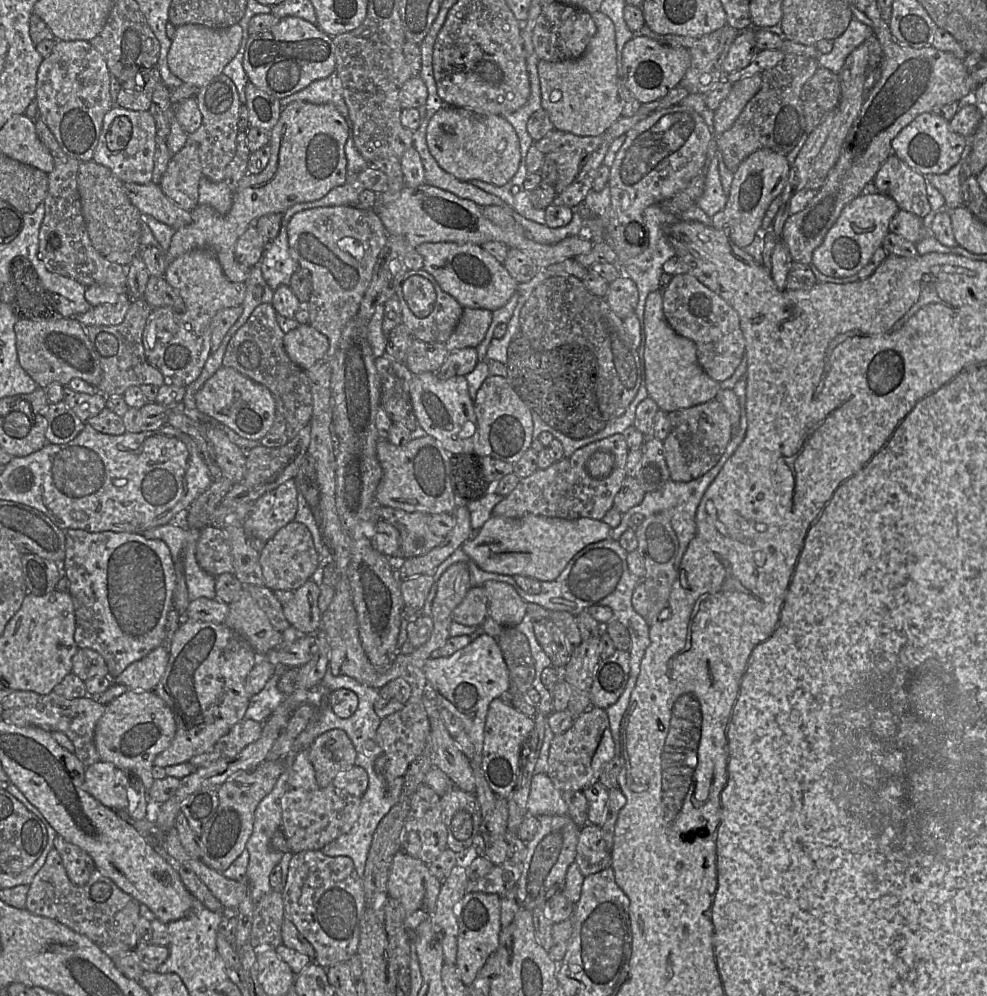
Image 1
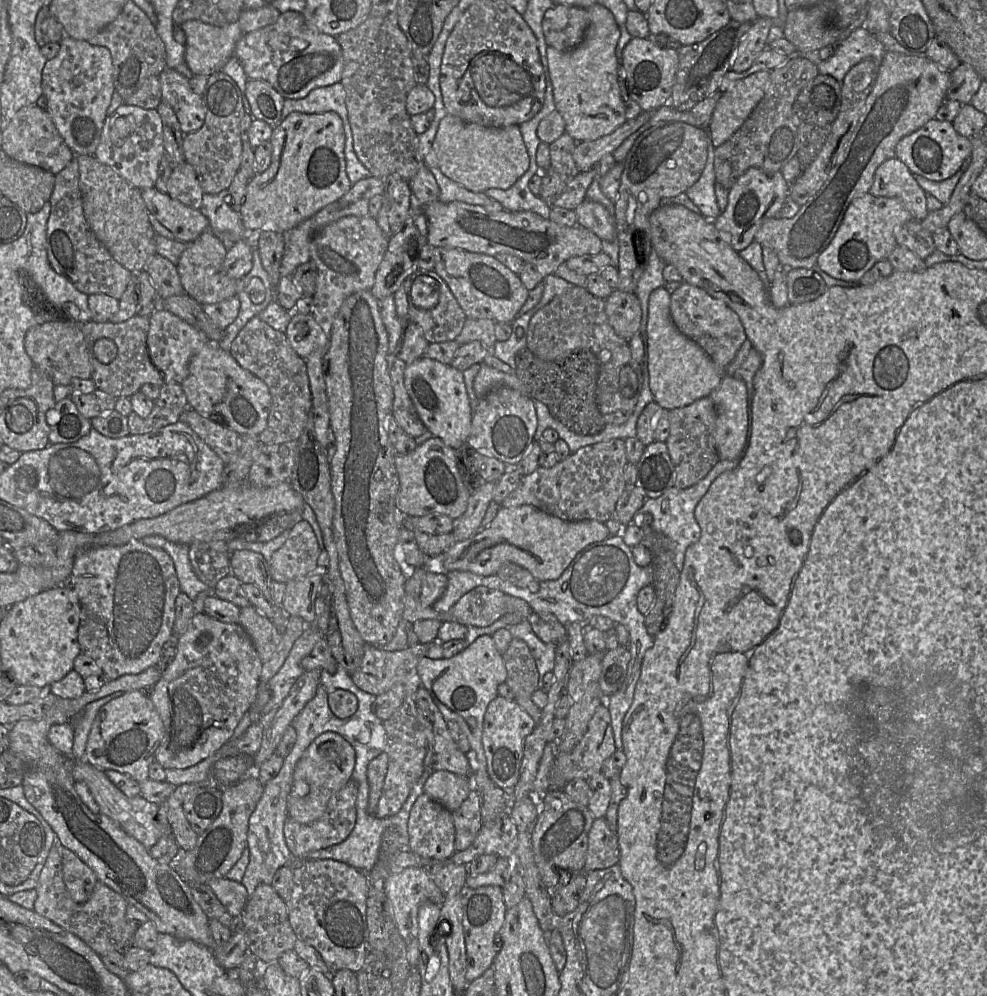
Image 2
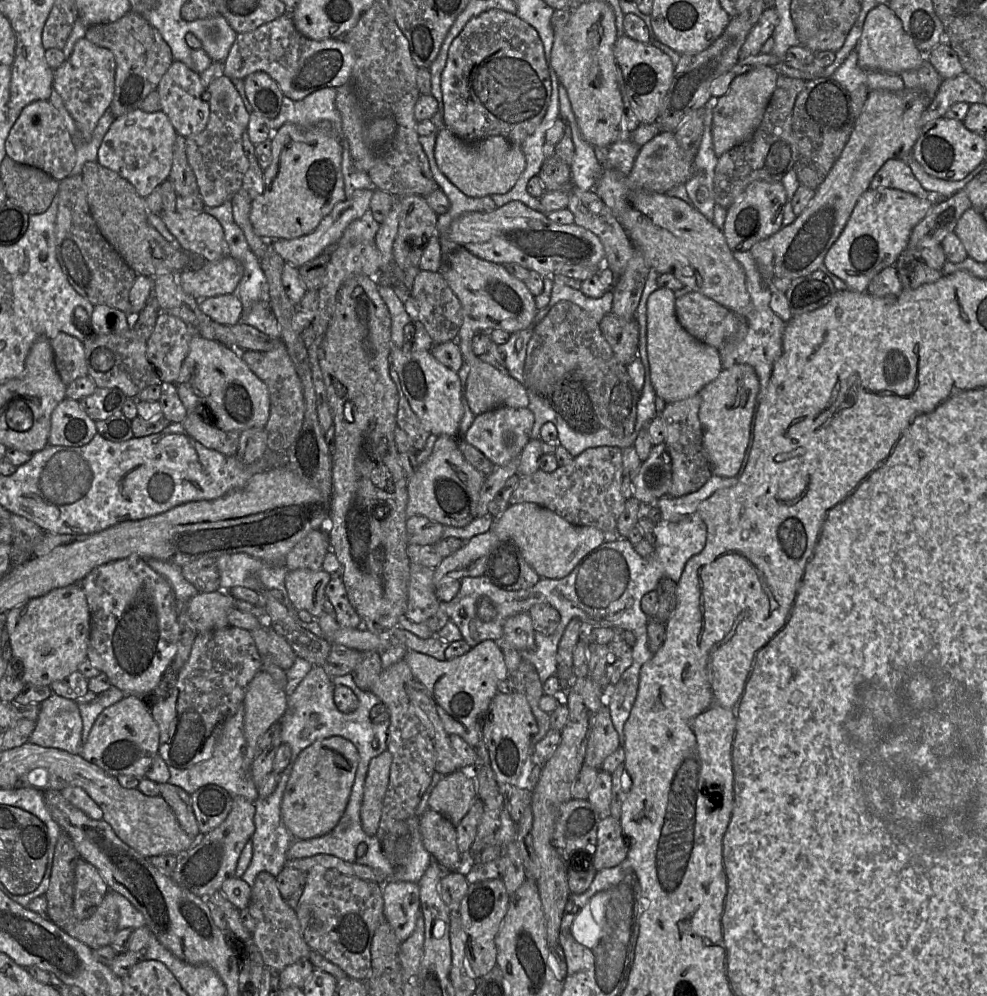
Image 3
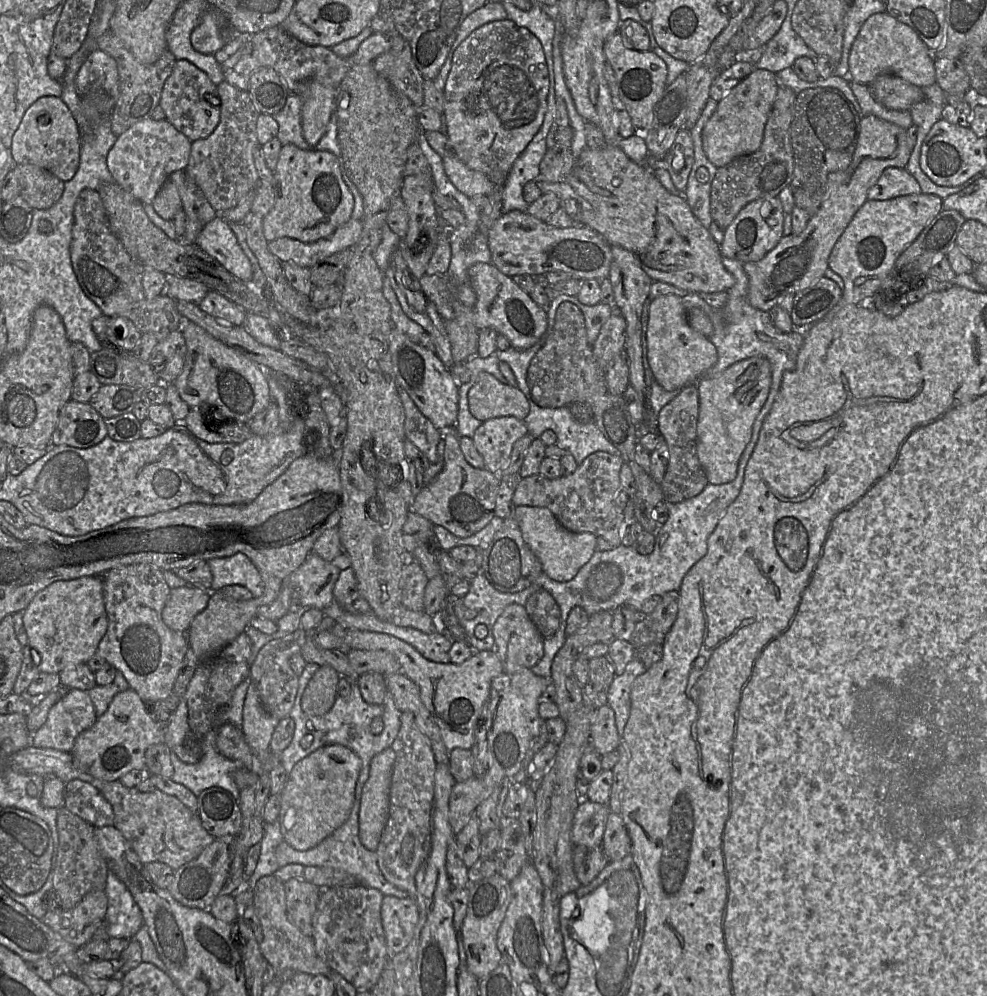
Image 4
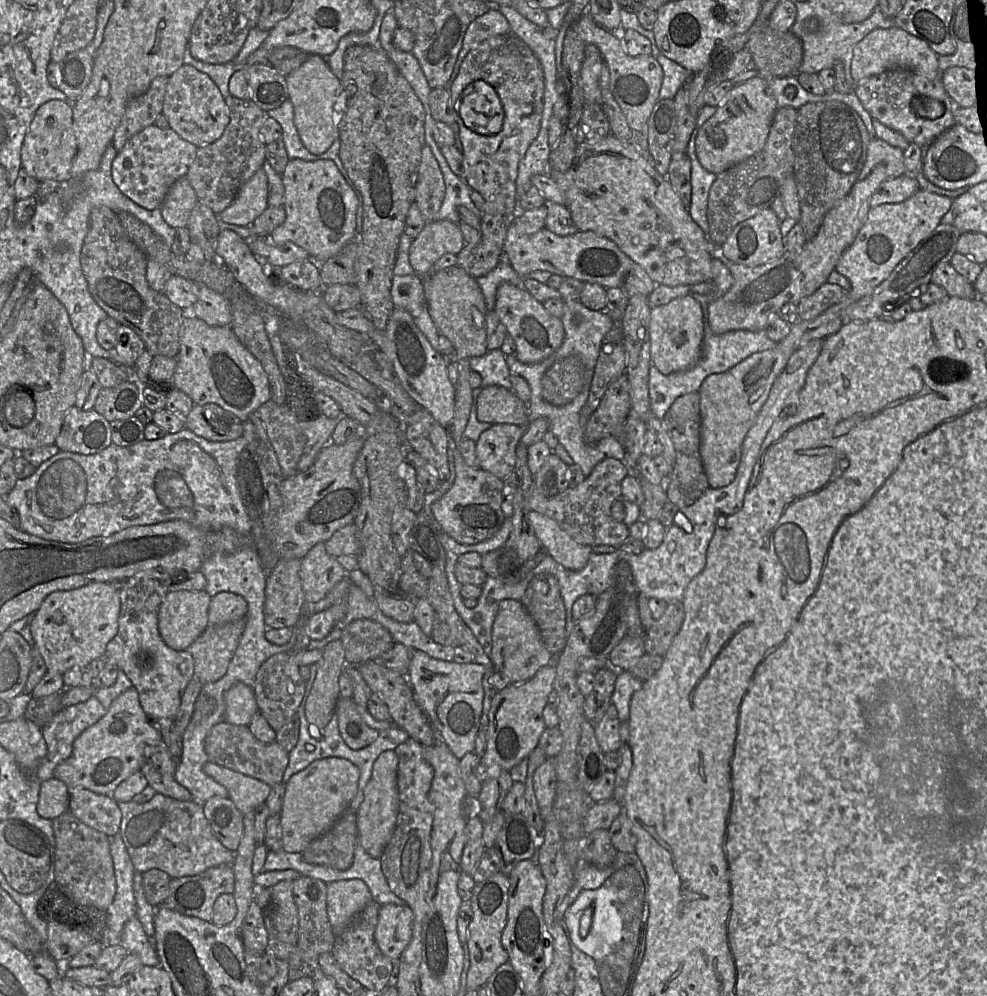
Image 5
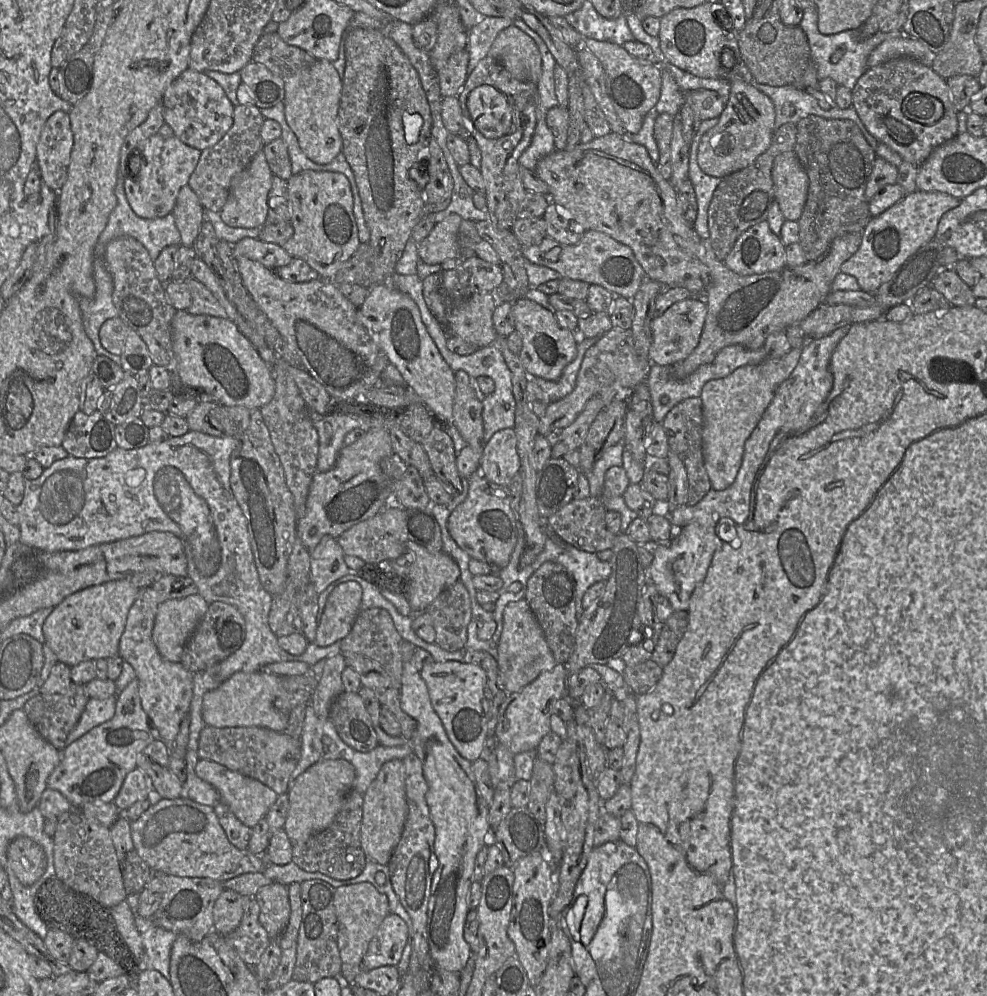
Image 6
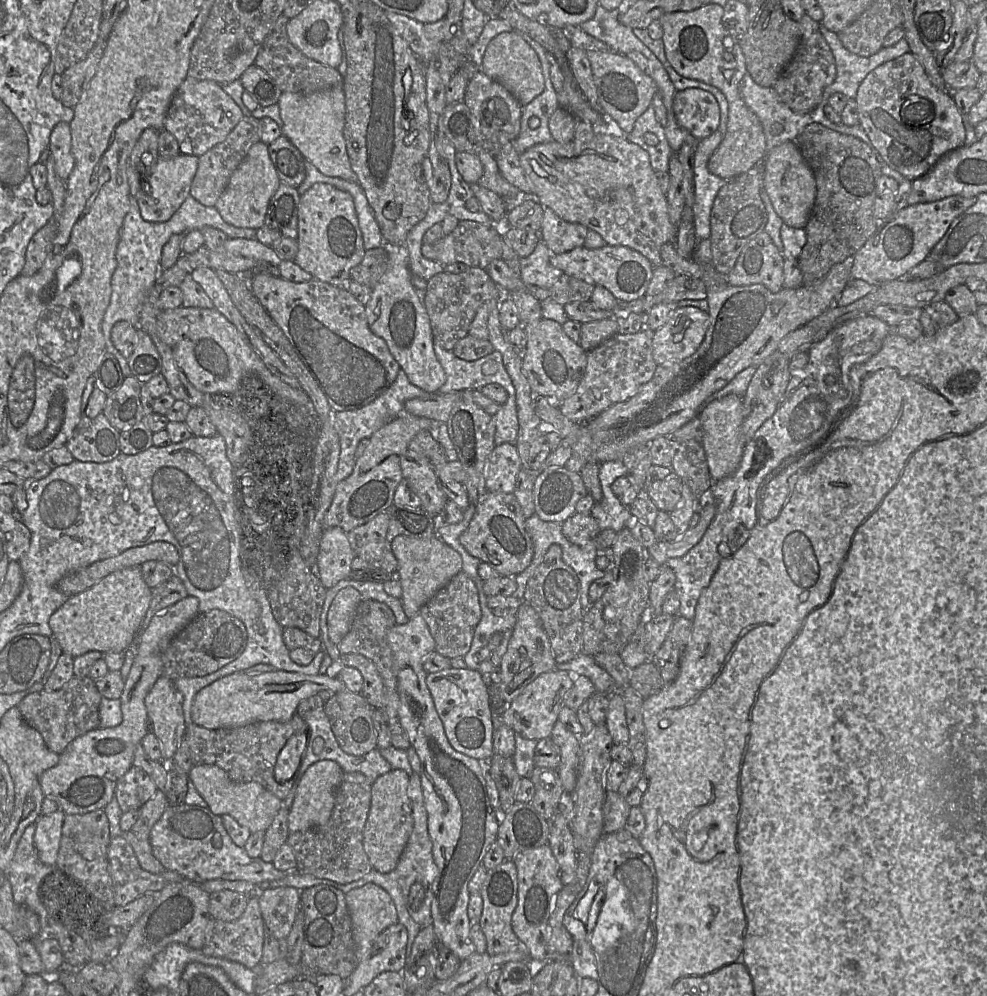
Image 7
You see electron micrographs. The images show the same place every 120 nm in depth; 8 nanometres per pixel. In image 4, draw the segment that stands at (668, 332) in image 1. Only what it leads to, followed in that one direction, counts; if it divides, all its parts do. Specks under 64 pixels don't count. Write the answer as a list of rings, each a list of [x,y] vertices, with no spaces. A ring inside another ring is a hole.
[[[674,294],[659,296],[651,301],[648,313],[647,348],[654,380],[669,392],[697,385],[703,374],[718,360],[716,347],[708,337],[690,326],[681,297]]]

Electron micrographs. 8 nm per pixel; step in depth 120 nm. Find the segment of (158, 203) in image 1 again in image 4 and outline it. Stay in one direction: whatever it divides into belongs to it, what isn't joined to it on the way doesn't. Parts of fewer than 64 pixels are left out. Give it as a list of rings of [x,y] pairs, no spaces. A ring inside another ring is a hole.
[[[221,216],[215,217],[202,227],[194,244],[216,259],[236,278],[244,282],[251,281],[251,263],[238,244],[229,223]]]

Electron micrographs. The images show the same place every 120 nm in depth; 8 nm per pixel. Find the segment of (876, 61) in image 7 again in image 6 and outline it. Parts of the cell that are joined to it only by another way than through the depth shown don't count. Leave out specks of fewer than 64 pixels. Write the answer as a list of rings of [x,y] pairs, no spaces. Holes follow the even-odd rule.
[[[817,8],[803,10],[803,17],[799,26],[808,39],[811,59],[817,69],[818,81],[831,78],[838,85],[845,86],[851,91],[858,79],[867,71],[867,60],[871,52],[886,40],[906,36],[902,31],[878,32],[867,40],[861,40],[859,39],[859,29],[850,29],[832,35],[824,35],[818,29]]]

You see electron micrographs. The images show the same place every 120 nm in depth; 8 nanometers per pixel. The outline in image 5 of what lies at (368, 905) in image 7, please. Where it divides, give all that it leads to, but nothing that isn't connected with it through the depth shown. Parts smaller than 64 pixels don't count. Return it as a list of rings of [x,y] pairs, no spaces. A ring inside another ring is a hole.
[[[360,879],[327,884],[327,915],[334,936],[340,936],[372,900],[368,886]]]

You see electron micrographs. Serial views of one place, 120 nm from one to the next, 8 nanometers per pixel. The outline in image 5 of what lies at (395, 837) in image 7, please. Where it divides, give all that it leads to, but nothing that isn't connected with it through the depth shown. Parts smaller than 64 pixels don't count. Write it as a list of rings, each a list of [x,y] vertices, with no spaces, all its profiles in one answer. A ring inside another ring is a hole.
[[[393,750],[382,752],[375,760],[372,775],[364,790],[364,799],[357,812],[358,841],[373,858],[378,858],[390,841],[398,815],[398,758]]]

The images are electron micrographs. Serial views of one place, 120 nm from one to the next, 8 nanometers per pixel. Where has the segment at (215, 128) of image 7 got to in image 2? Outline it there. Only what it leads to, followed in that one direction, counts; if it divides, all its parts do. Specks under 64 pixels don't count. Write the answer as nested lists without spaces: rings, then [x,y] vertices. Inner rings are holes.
[[[166,68],[160,75],[162,101],[173,109],[184,134],[200,129],[205,108],[200,94],[191,89],[189,79],[174,69]]]

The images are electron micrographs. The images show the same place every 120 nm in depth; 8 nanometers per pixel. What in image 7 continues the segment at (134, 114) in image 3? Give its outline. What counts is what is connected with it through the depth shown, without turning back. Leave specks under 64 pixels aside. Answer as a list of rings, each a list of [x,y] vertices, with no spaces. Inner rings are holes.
[[[180,153],[178,156],[164,158],[159,156],[156,163],[146,168],[147,182],[150,191],[145,192],[142,188],[137,192],[137,203],[140,214],[148,222],[165,222],[178,210],[184,200],[190,195],[192,180],[198,167],[198,158],[194,155]]]

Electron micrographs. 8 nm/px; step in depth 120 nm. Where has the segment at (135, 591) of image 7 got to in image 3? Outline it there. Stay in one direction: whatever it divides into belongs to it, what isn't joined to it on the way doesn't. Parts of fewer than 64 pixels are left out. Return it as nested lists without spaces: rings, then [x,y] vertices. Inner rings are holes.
[[[80,583],[56,588],[9,610],[5,628],[12,655],[23,664],[24,682],[50,686],[78,670],[80,663],[87,658],[90,612],[86,595]]]

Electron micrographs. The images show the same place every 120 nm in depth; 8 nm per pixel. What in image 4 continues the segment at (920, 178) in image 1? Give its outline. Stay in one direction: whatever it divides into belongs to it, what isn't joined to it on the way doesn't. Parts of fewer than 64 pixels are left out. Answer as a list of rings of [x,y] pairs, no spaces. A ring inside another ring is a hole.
[[[888,167],[882,172],[876,184],[869,189],[867,200],[889,200],[920,193],[922,191],[919,183],[906,168]]]

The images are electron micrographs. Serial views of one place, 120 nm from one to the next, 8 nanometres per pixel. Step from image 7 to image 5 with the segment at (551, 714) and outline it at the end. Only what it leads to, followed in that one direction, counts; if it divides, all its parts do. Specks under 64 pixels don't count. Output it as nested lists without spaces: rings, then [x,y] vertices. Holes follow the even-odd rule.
[[[555,666],[540,668],[530,679],[516,684],[509,684],[497,691],[492,699],[488,713],[486,748],[481,758],[482,769],[499,767],[510,771],[522,760],[527,759],[538,746],[539,738],[546,725],[543,710],[548,704],[548,696],[553,691],[556,677]]]

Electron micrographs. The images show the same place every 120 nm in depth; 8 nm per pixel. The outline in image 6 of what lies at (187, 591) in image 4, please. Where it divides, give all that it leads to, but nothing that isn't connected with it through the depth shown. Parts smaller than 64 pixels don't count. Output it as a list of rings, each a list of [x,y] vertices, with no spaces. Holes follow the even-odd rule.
[[[198,593],[180,599],[169,599],[159,605],[152,639],[164,659],[180,662],[184,646],[204,617],[208,606]]]

